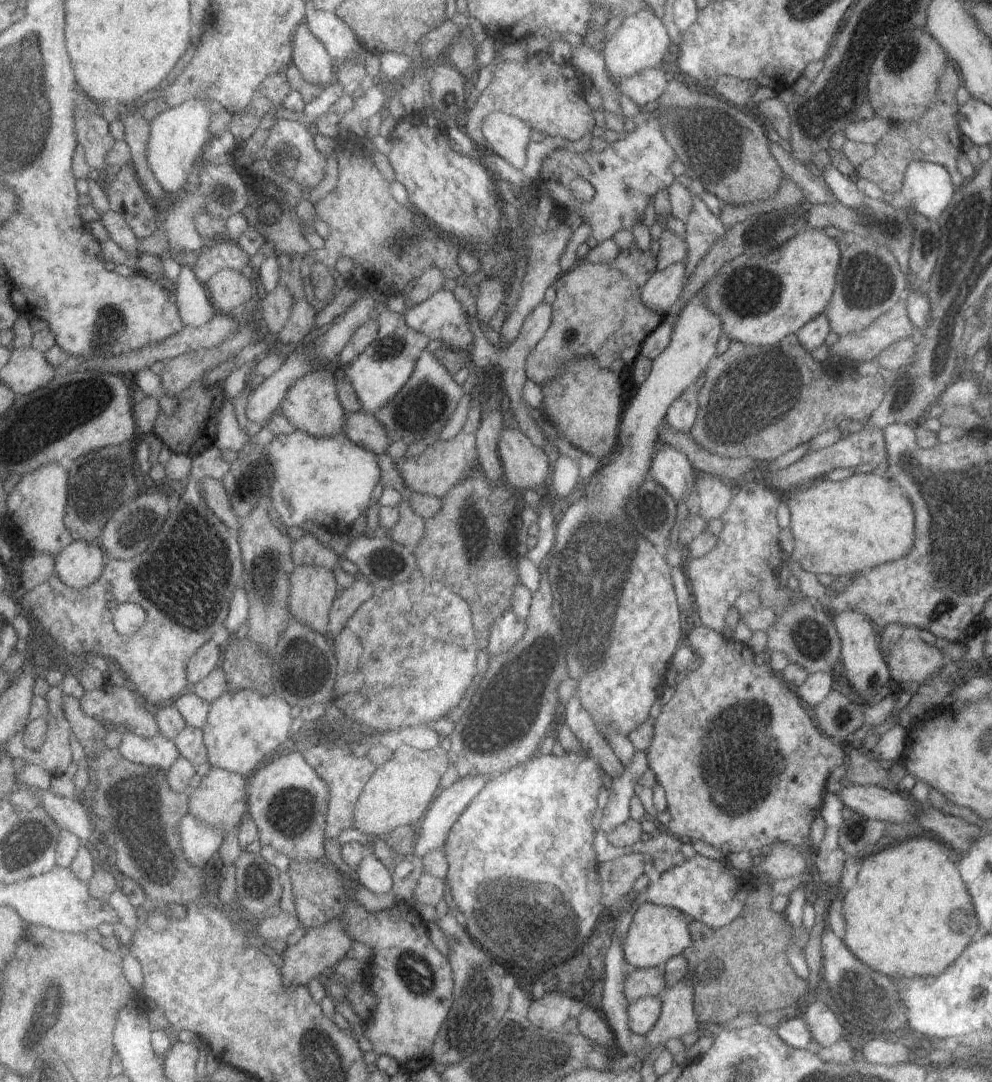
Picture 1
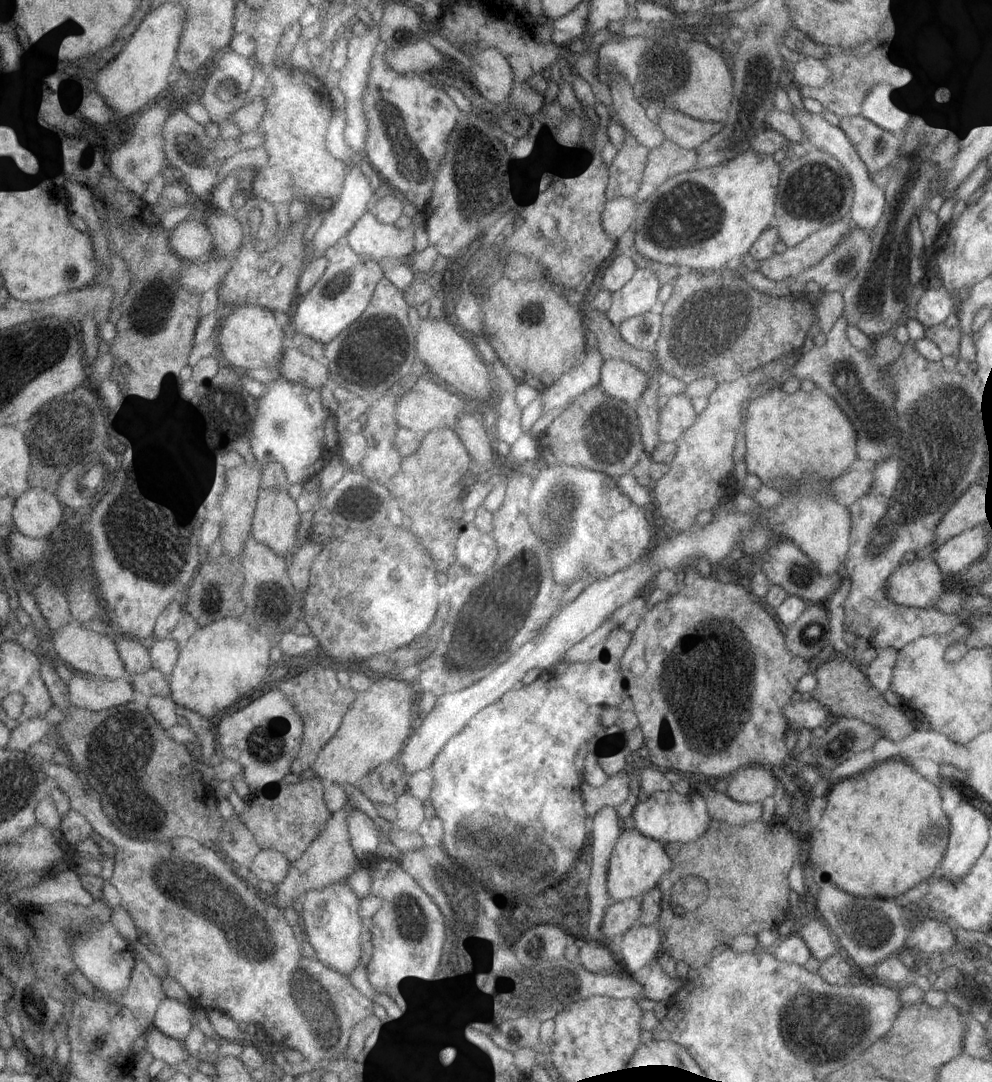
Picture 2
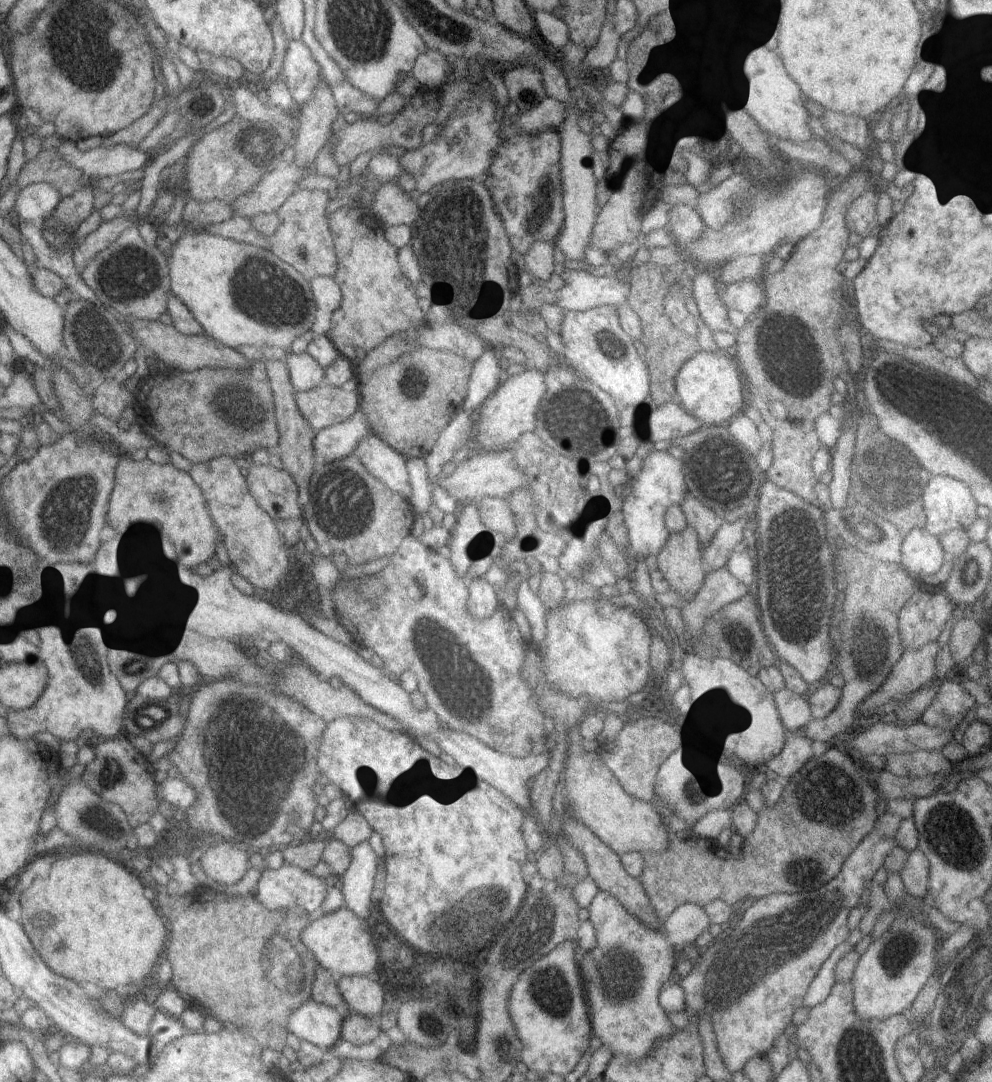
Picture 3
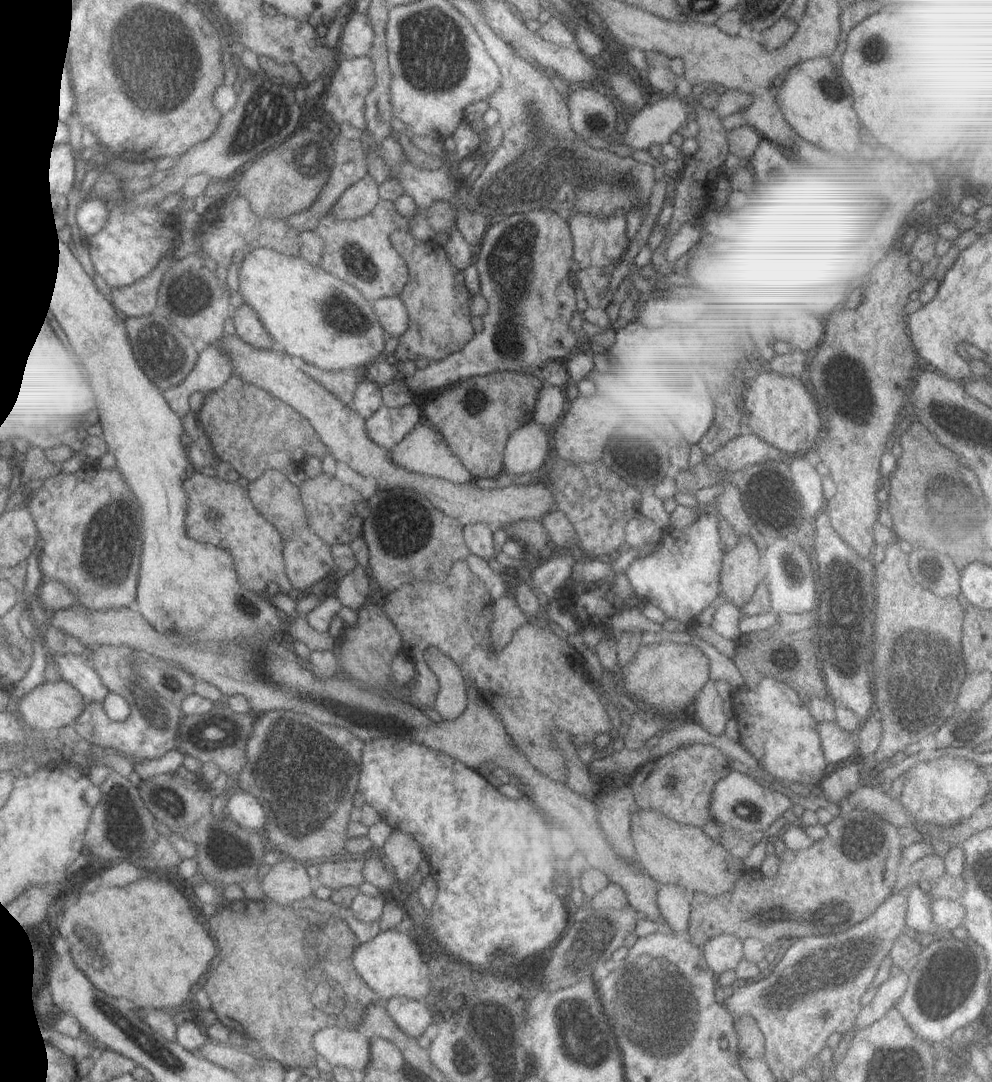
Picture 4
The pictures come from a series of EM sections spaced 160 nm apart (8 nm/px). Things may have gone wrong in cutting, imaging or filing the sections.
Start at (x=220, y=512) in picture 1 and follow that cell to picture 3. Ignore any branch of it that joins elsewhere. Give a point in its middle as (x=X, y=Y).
(x=729, y=537)

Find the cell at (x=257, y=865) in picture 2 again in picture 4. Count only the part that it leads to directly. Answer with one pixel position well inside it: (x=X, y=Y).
(x=725, y=953)

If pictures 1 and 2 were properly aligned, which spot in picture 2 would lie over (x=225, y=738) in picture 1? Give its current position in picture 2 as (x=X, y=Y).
(x=195, y=684)

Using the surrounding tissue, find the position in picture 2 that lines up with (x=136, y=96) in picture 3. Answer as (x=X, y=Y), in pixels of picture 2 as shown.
(x=797, y=15)

